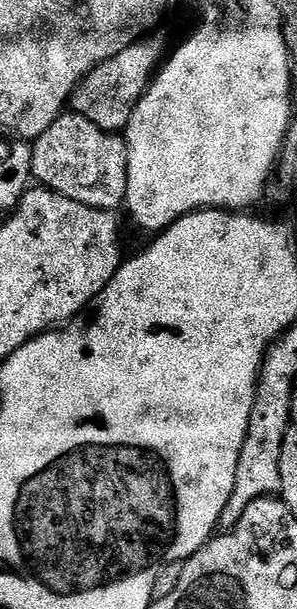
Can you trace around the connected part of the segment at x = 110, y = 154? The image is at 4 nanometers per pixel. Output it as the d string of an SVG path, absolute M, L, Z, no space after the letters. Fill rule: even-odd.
M64 112L31 147L31 172L40 187L56 190L69 200L77 200L98 210L118 211L127 200L127 143L118 133L97 128L83 114Z

